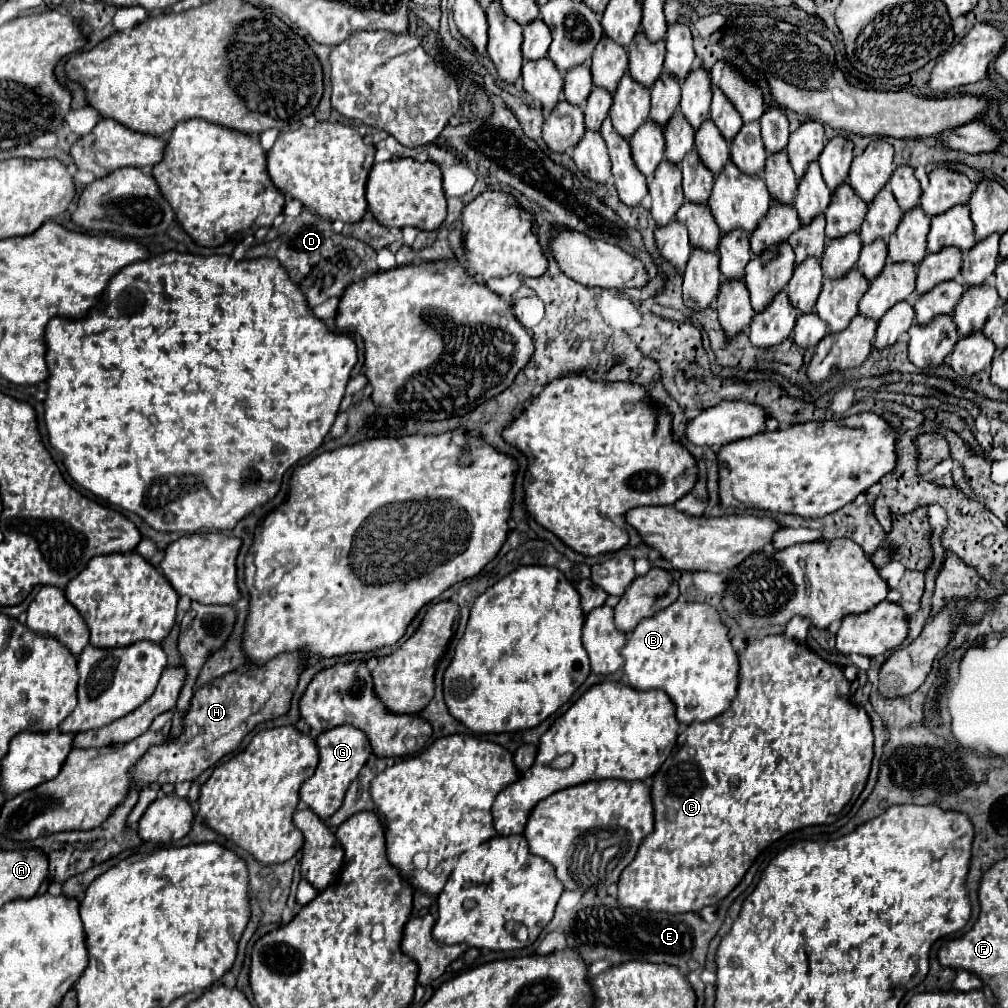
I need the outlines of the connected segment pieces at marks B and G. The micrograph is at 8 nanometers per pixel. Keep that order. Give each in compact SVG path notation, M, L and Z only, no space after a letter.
M676 600L668 608L656 612L652 618L642 620L630 634L628 642L622 648L622 656L626 660L624 672L630 680L630 686L636 690L662 688L676 704L676 718L684 724L706 722L718 714L722 714L736 696L738 688L738 654L732 648L728 638L728 628L722 624L720 614L714 606L702 602L684 602Z
M338 726L318 736L318 748L320 748L320 764L312 778L308 778L300 788L300 800L314 810L322 820L330 818L344 802L344 796L348 792L348 786L358 778L362 766L368 762L372 754L372 746L368 742L366 732L354 728L354 726Z

